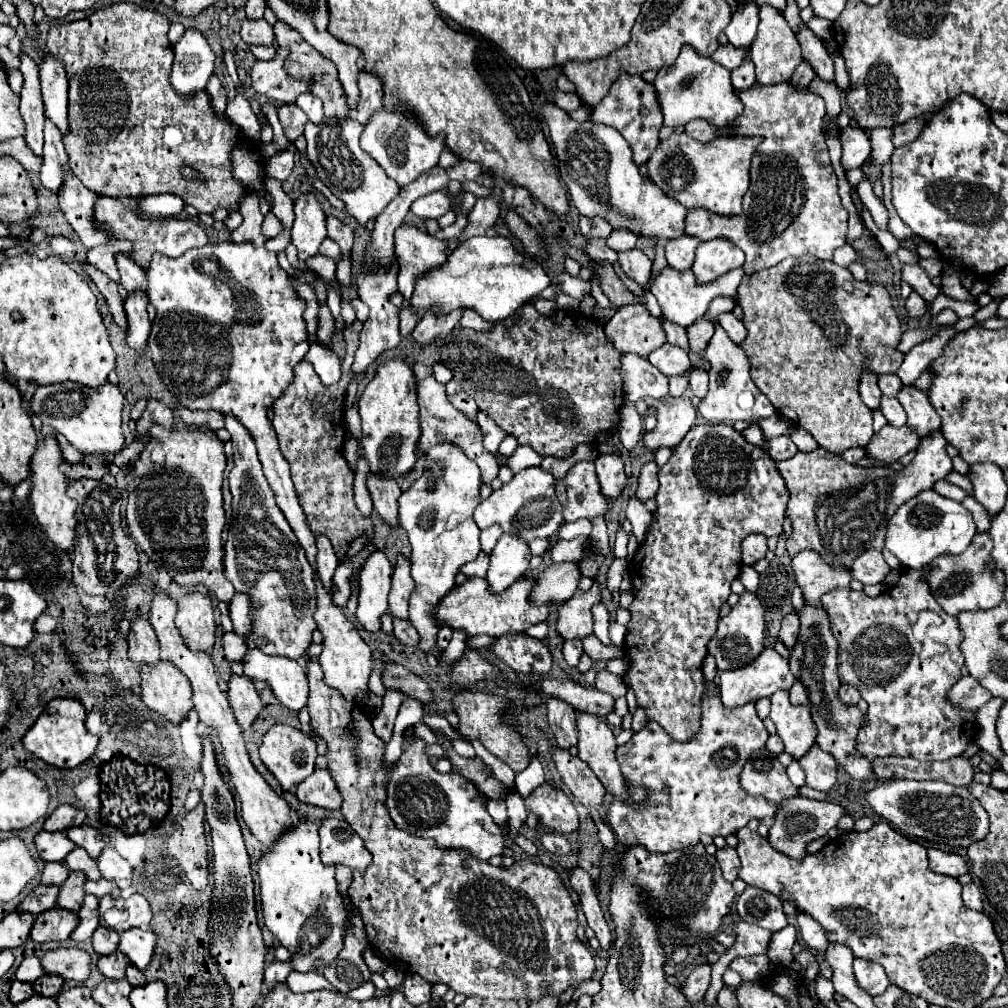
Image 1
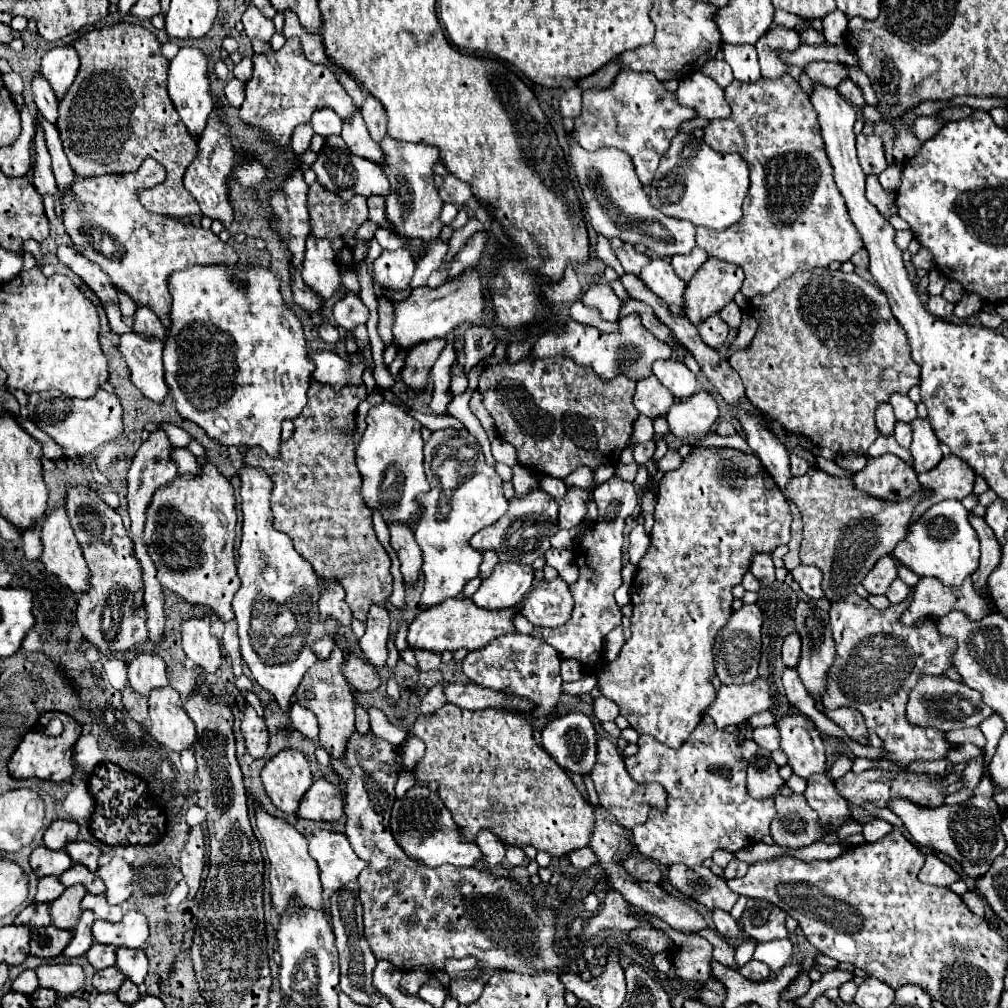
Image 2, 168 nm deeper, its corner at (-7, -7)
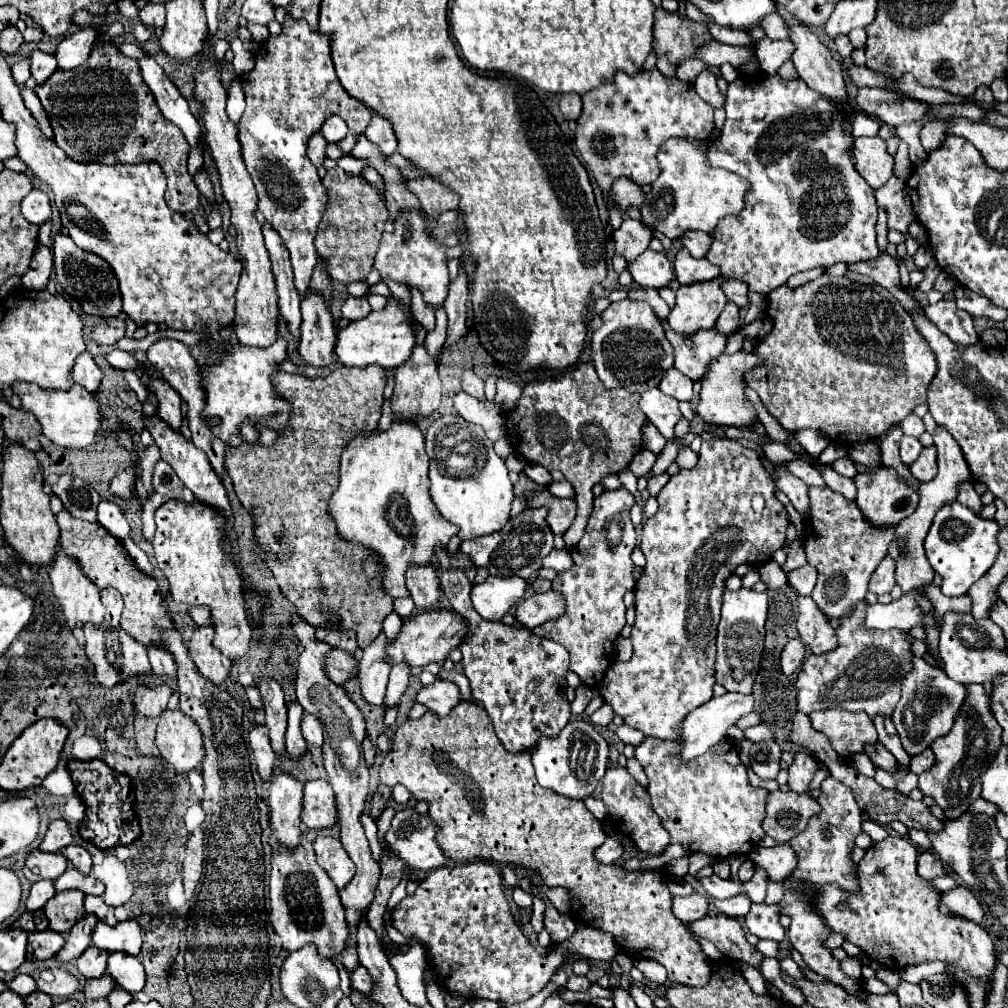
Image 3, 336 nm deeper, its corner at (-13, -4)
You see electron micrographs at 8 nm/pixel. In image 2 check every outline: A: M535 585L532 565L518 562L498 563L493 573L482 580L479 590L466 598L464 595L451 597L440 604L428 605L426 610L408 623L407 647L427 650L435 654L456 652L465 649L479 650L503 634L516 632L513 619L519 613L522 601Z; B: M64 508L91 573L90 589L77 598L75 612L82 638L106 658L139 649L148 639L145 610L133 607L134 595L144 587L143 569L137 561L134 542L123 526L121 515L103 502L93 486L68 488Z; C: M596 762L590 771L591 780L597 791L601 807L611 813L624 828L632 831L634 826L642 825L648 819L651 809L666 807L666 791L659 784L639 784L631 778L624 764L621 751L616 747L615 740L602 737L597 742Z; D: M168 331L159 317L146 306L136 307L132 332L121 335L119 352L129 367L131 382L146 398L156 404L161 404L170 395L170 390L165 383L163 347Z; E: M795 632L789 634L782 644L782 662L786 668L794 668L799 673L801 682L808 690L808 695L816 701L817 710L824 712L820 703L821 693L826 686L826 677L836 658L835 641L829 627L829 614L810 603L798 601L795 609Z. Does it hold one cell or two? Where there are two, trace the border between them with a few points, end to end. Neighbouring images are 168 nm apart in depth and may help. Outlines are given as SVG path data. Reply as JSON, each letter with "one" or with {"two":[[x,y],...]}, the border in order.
{"A":{"two":[[470,600],[485,609],[516,609]]},"B":"one","C":"one","D":{"two":[[132,331],[147,338],[157,339],[163,343]]},"E":{"two":[[796,630],[801,645],[796,668]]}}

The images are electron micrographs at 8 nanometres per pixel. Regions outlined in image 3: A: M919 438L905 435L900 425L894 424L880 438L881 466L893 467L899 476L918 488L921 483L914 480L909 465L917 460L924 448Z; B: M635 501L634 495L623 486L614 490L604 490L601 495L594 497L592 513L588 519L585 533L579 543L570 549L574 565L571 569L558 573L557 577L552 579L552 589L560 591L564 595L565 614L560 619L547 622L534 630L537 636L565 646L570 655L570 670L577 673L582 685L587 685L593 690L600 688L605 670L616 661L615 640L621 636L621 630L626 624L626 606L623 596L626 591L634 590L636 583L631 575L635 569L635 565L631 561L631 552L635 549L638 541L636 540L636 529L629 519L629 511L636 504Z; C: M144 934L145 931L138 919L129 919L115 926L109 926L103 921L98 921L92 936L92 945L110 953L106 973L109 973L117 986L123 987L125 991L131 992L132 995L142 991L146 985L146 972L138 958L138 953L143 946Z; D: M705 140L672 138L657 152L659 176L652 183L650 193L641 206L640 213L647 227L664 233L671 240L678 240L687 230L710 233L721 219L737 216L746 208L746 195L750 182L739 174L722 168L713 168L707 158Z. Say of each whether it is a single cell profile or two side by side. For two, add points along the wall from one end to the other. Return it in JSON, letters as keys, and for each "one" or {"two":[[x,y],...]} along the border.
{"A":{"two":[[903,433],[899,441],[899,458],[908,466]]},"B":"one","C":{"two":[[110,954],[117,950],[122,950],[125,953],[137,956]]},"D":"one"}

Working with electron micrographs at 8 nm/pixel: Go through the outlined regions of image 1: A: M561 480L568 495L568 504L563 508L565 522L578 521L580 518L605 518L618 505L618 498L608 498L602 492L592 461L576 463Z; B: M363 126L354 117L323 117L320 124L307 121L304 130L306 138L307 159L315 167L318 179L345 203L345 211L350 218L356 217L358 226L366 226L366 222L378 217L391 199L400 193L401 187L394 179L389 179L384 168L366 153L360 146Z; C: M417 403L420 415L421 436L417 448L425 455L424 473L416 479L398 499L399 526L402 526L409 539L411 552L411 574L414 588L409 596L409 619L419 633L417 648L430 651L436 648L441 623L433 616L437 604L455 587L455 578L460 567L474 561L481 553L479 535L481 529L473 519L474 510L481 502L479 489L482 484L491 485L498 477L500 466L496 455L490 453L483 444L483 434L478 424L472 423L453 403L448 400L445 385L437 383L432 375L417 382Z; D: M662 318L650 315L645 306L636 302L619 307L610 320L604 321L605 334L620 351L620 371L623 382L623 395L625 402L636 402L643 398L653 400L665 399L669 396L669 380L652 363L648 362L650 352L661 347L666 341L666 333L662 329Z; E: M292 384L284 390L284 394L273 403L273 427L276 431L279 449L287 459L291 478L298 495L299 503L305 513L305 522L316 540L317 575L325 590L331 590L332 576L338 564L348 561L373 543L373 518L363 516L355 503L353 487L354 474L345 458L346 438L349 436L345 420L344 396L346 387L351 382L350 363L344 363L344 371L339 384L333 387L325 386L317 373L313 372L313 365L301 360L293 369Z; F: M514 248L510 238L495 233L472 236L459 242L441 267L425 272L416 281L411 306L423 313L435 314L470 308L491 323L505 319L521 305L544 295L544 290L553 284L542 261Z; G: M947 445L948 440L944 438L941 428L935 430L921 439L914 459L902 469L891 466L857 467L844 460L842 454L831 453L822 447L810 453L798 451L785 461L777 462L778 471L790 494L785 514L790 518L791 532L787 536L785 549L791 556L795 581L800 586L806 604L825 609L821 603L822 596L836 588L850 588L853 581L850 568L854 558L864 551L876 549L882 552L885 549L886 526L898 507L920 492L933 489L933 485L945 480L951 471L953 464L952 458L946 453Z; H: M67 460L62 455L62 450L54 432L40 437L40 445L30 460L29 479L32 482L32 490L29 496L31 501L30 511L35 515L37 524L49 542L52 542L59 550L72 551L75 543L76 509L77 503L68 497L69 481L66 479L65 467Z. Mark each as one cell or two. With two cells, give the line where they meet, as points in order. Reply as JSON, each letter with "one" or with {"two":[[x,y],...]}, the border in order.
{"A":"one","B":"one","C":{"two":[[426,455],[426,451],[437,443],[454,443],[478,467],[480,480],[483,483]]},"D":{"two":[[621,354],[635,352],[647,358]]},"E":{"two":[[315,536],[319,533],[322,534],[331,543],[335,555],[340,561]]},"F":"one","G":{"two":[[791,558],[800,550],[811,549],[826,562],[832,565],[845,565],[849,569]]},"H":"one"}

